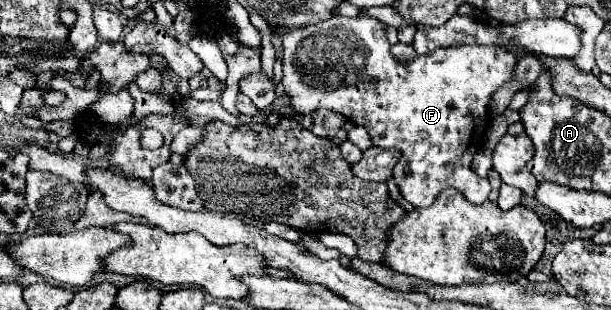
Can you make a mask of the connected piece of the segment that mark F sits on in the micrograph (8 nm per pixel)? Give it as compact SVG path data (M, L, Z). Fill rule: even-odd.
M331 17L327 21L319 21L315 25L309 25L309 27L299 27L299 29L291 29L289 33L283 35L283 87L287 91L287 95L291 97L291 107L297 111L297 113L311 113L319 107L325 107L325 109L331 109L339 115L343 115L345 119L353 121L355 125L361 125L367 129L367 133L371 135L373 139L373 145L377 147L395 147L403 153L403 157L399 159L399 163L395 165L395 171L393 171L393 179L401 191L401 195L417 209L423 209L423 207L431 207L431 203L439 197L439 193L447 187L451 189L457 189L461 195L465 195L465 199L473 205L481 205L487 201L489 193L491 193L491 185L487 179L481 179L479 175L473 173L471 169L471 159L473 155L481 149L477 147L481 141L483 141L483 135L485 135L485 129L489 127L489 121L491 121L491 113L489 113L489 101L491 101L491 95L507 81L513 79L515 75L515 63L517 63L517 57L513 51L509 49L503 49L503 47L491 47L491 45L457 45L457 47L449 47L449 49L437 49L429 55L421 55L421 57L415 57L411 63L407 65L401 65L395 61L395 57L391 55L391 45L389 41L385 39L385 23L377 21L377 19L371 19L371 17Z

